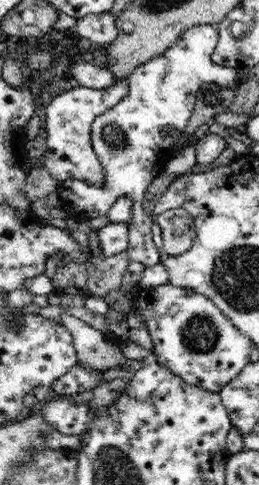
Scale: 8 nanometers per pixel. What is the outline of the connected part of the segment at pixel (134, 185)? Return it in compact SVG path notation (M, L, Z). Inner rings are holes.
M195 25L189 27L183 33L181 39L178 39L161 55L138 65L126 79L129 85L129 93L117 105L114 105L111 109L105 111L105 113L98 115L93 120L90 129L94 152L105 170L105 183L101 187L97 187L86 181L68 180L60 182L56 187L56 192L58 192L61 201L60 209L64 213L67 213L70 219L78 221L83 225L91 219L107 215L109 209L115 205L115 201L119 197L123 197L123 195L131 197L133 207L131 220L128 222L128 248L126 250L129 252L130 261L139 261L146 268L153 267L155 263L159 263L159 251L155 244L153 244L153 238L151 237L151 229L154 222L157 222L157 225L161 228L163 251L171 255L171 257L189 251L193 243L194 223L192 222L191 214L186 209L175 207L175 209L169 209L165 211L166 213L159 213L159 215L154 215L154 217L153 212L149 215L143 210L141 203L143 203L145 191L151 185L151 181L164 171L166 161L177 154L174 146L182 135L183 129L187 127L189 118L192 116L196 102L196 93L201 89L201 85L205 85L205 83L217 83L221 88L227 87L236 91L242 83L242 71L231 67L223 67L222 65L213 63L213 60L211 60L211 53L213 53L217 42L218 35L215 25ZM109 125L120 127L120 130L124 133L124 139L126 139L124 146L109 146L107 142L103 142L105 141L103 131Z

